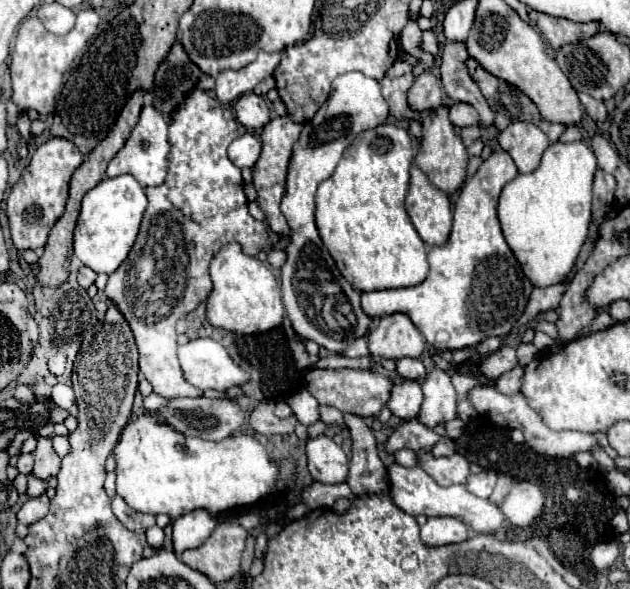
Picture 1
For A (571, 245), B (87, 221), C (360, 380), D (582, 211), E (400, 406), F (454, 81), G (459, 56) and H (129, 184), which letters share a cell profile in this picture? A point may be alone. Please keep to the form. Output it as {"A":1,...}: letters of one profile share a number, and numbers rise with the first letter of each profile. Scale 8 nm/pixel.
{"A":1,"B":2,"C":3,"D":1,"E":4,"F":5,"G":5,"H":2}

